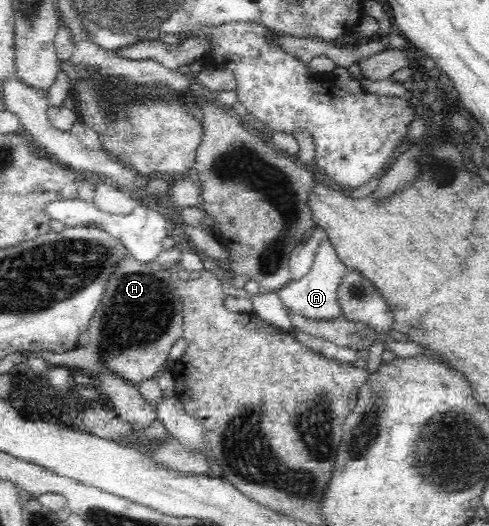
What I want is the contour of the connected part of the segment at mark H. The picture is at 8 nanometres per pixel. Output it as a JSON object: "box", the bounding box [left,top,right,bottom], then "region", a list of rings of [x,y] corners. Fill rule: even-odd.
{"box":[41,249,183,385],"region":[[[126,249],[118,256],[106,284],[102,288],[99,305],[91,317],[89,327],[90,344],[86,349],[77,348],[66,353],[50,353],[42,351],[41,356],[48,365],[53,367],[76,367],[84,374],[92,376],[97,372],[99,365],[104,365],[136,385],[144,378],[155,378],[169,359],[169,351],[175,341],[182,338],[183,334],[183,301],[180,297],[180,286],[173,283],[168,271],[159,268],[155,263],[142,264],[138,262]]]}

